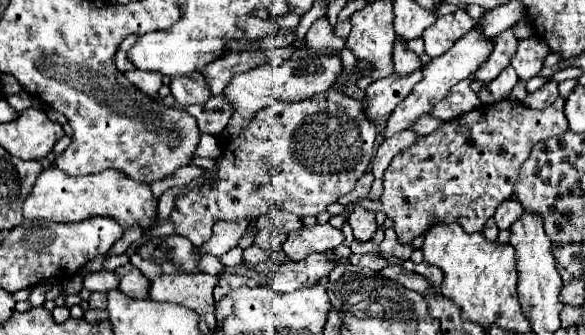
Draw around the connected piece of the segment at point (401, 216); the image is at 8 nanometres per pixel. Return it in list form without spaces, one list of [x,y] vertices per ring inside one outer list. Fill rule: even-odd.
[[[556,98],[556,102],[544,110],[532,110],[516,100],[500,100],[490,106],[480,106],[480,108],[462,114],[450,122],[442,122],[432,134],[418,138],[410,148],[402,150],[394,160],[390,162],[386,174],[384,174],[384,192],[378,202],[368,199],[370,184],[374,180],[372,172],[366,172],[358,180],[356,190],[342,196],[338,200],[342,206],[346,206],[349,212],[353,210],[350,202],[358,202],[368,210],[384,212],[386,218],[394,222],[394,230],[398,236],[400,244],[412,242],[416,236],[424,234],[430,226],[434,224],[450,224],[456,222],[460,224],[466,232],[480,232],[486,224],[488,218],[494,216],[496,208],[508,200],[514,192],[514,184],[518,180],[518,170],[524,164],[524,160],[530,156],[532,148],[550,136],[558,136],[568,132],[568,120],[564,116],[564,98]]]

